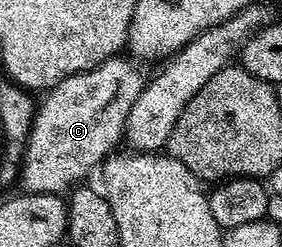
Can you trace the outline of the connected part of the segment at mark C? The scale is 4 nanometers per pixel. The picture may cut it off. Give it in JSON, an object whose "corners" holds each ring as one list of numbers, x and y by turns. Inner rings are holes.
{"corners":[[117,54,112,59,102,62,85,72,68,76,47,93,43,101,39,101,36,110,36,120,32,124,32,132,28,135,28,145,24,148,24,158,20,161,18,184,25,193,55,192,64,194,73,186,79,185,83,176,99,169,109,156,117,151,118,145,124,140,124,127,134,102,142,94,146,76,140,73,141,65,135,59,123,60,123,55]]}

